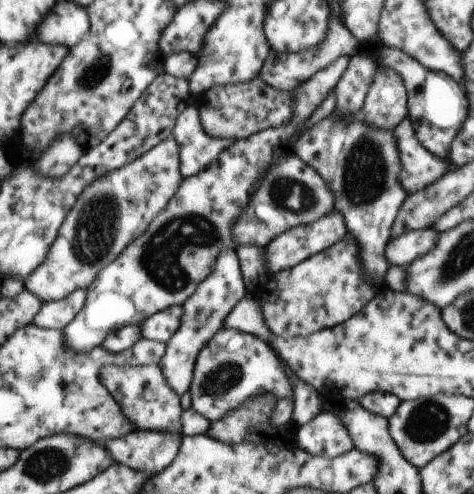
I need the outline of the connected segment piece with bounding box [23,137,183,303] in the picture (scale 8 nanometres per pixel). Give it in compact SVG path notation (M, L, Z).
M169 137L126 166L90 182L78 196L74 208L69 208L46 260L23 282L25 290L36 294L45 303L60 300L74 290L87 289L105 265L110 264L137 236L146 232L154 217L166 208L168 201L176 194L182 180L179 146L173 137Z

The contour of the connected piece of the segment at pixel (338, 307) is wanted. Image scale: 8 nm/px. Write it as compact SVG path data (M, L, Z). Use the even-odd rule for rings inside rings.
M346 232L344 238L334 246L288 270L281 270L272 277L270 286L274 288L272 290L268 288L268 298L260 300L266 326L276 336L288 338L305 337L318 330L342 324L344 320L358 314L372 300L376 290L379 293L386 288L385 280L380 284L374 284L362 278L364 278L364 268L360 264L360 248L354 236Z

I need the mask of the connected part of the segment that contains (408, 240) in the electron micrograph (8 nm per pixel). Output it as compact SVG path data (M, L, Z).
M436 228L413 230L401 233L398 238L390 238L385 245L385 257L390 265L408 266L416 258L426 256L436 248L440 234Z

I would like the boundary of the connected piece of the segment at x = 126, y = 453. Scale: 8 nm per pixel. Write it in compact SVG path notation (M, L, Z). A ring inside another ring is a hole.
M134 431L116 440L103 440L104 448L118 464L152 476L168 468L178 454L183 436L172 432Z

